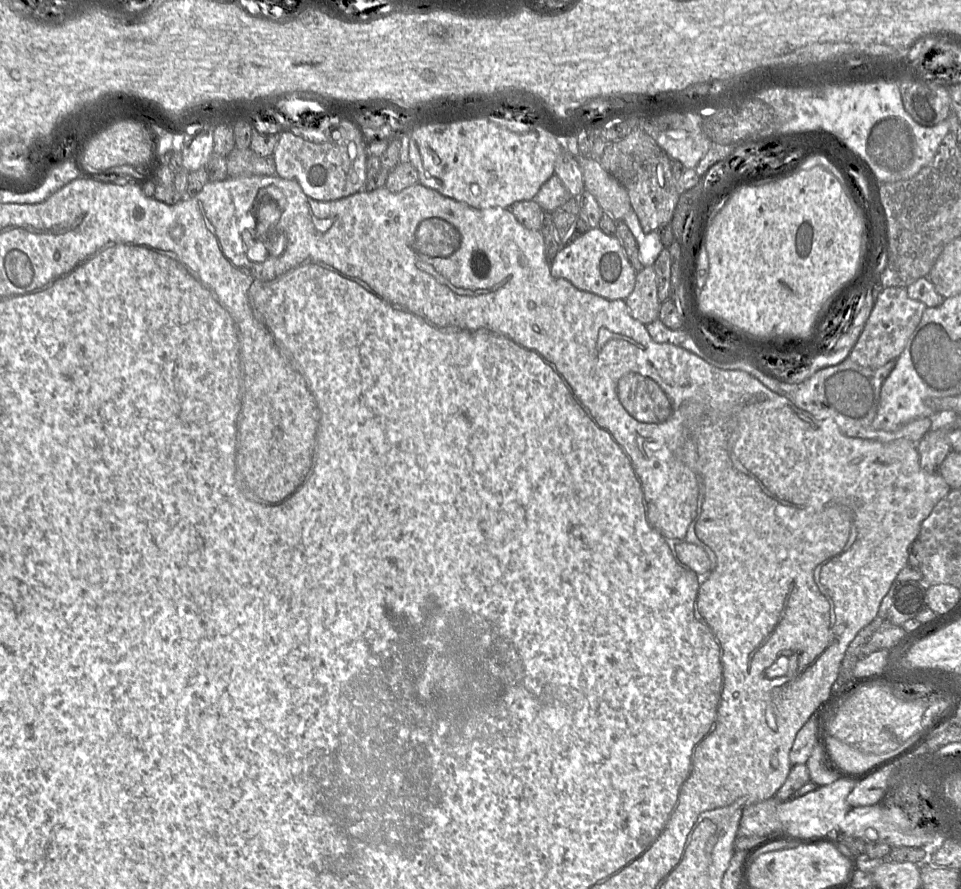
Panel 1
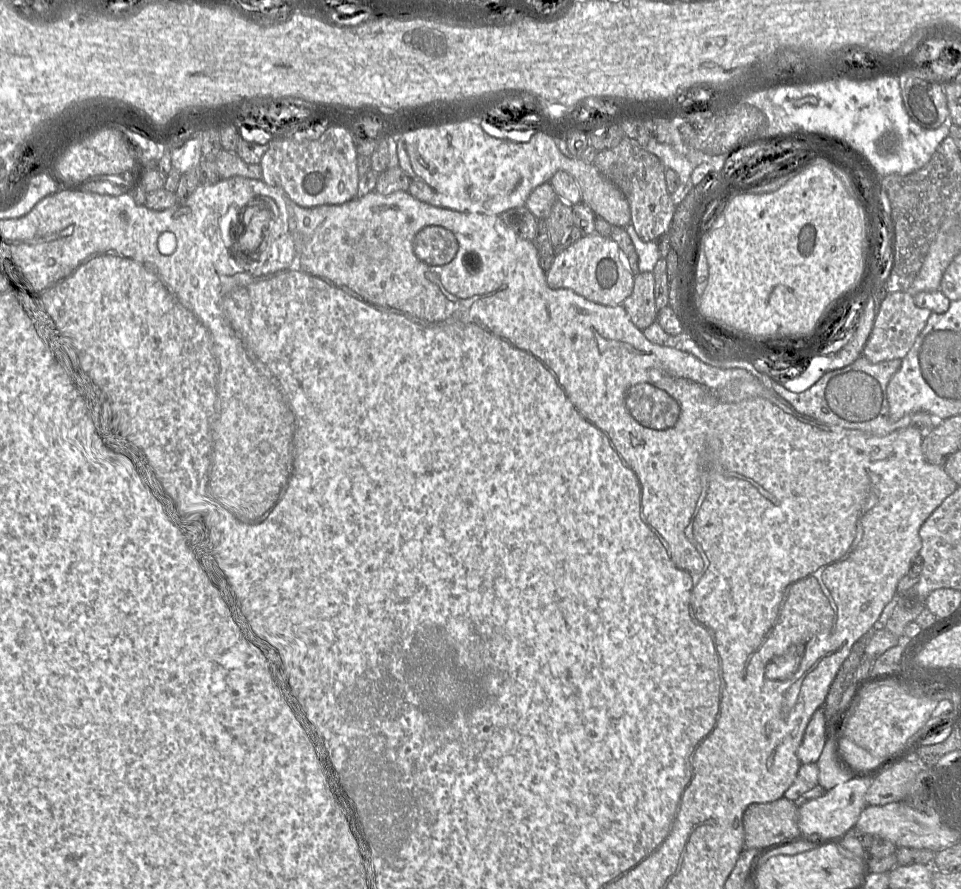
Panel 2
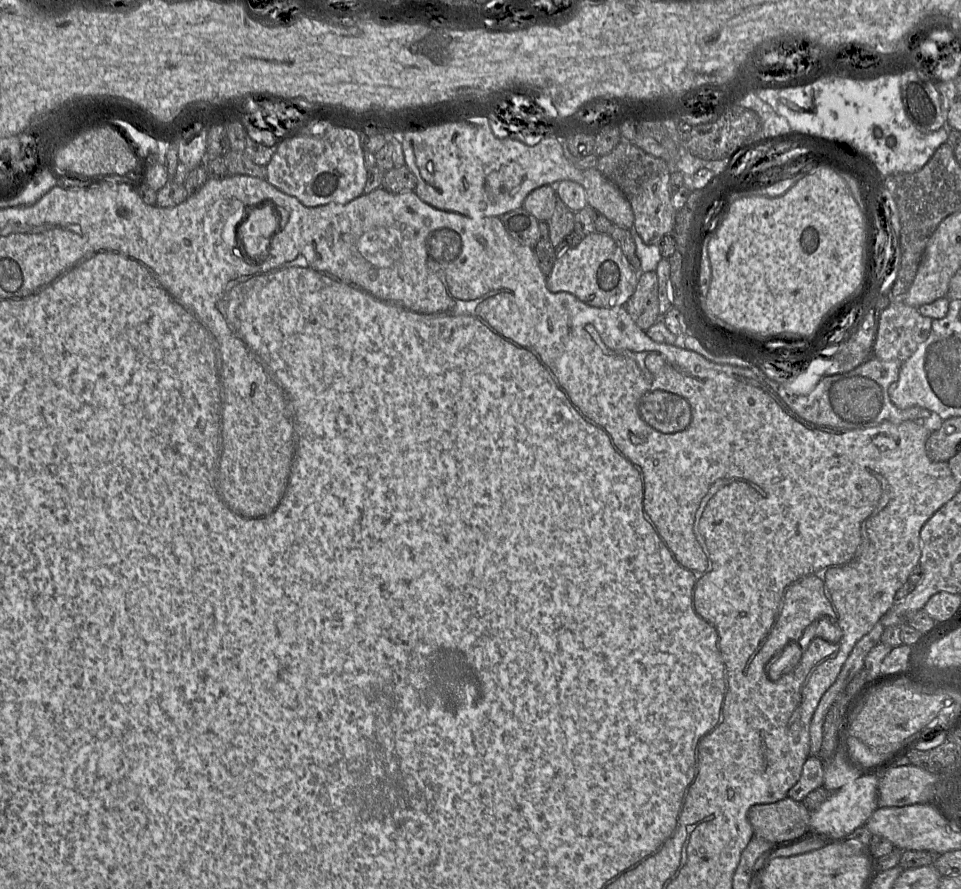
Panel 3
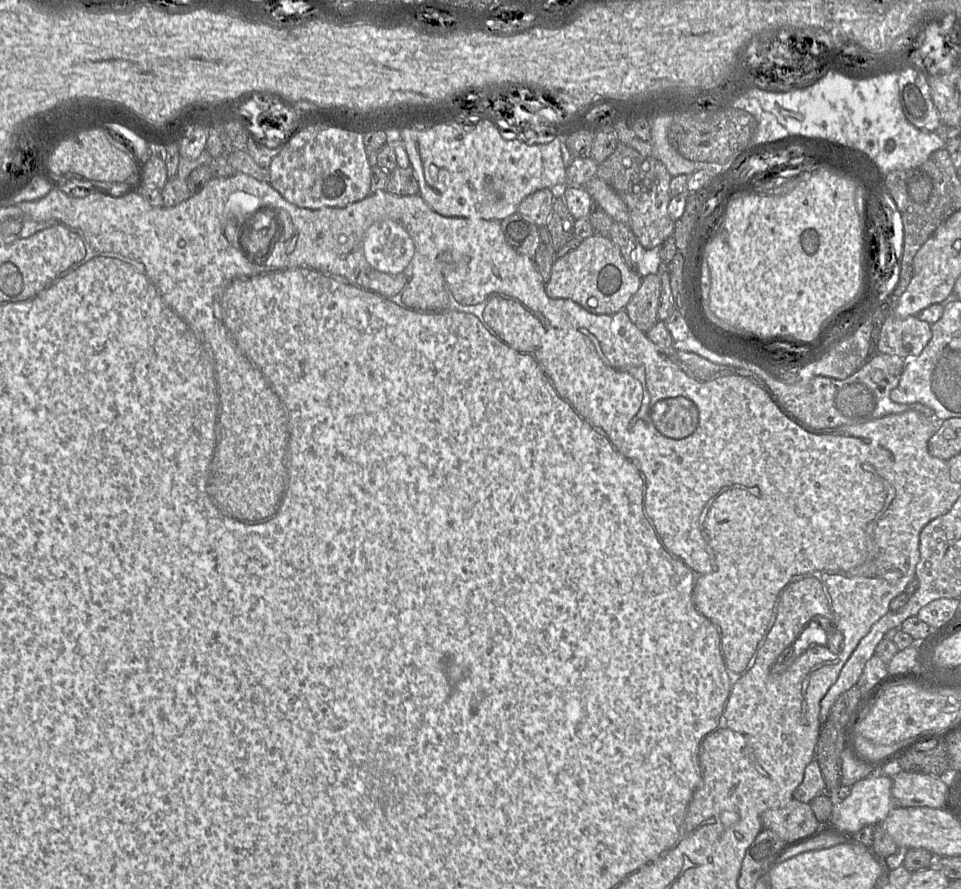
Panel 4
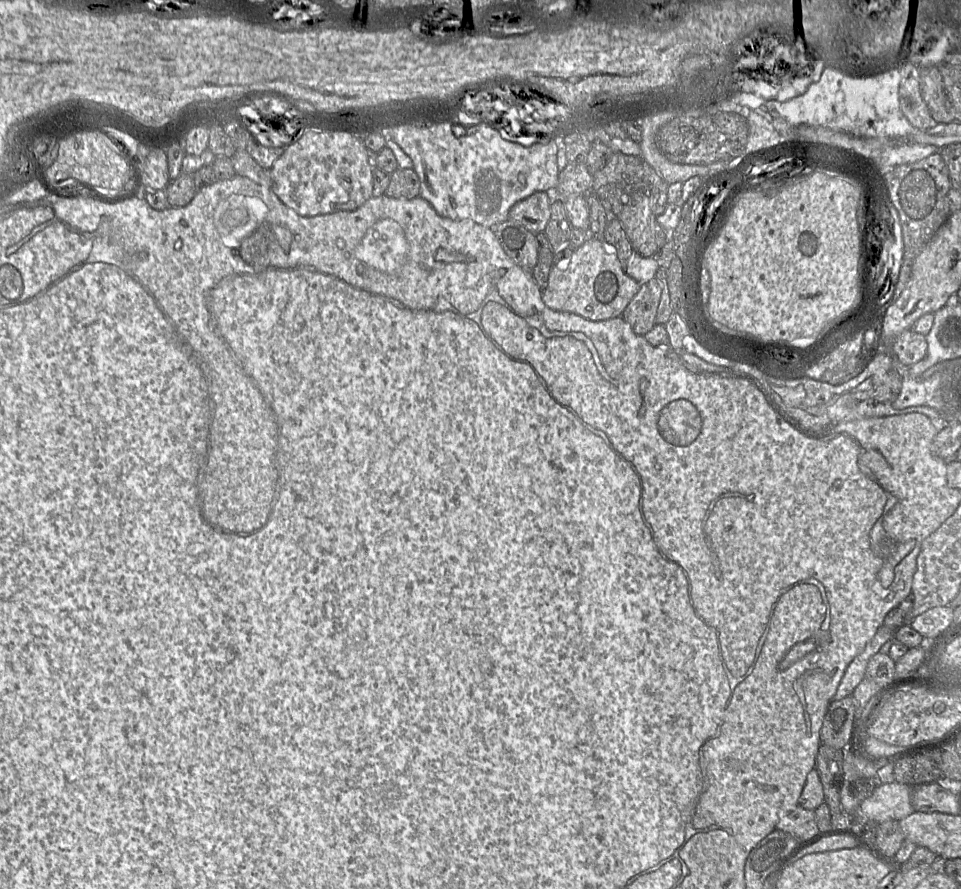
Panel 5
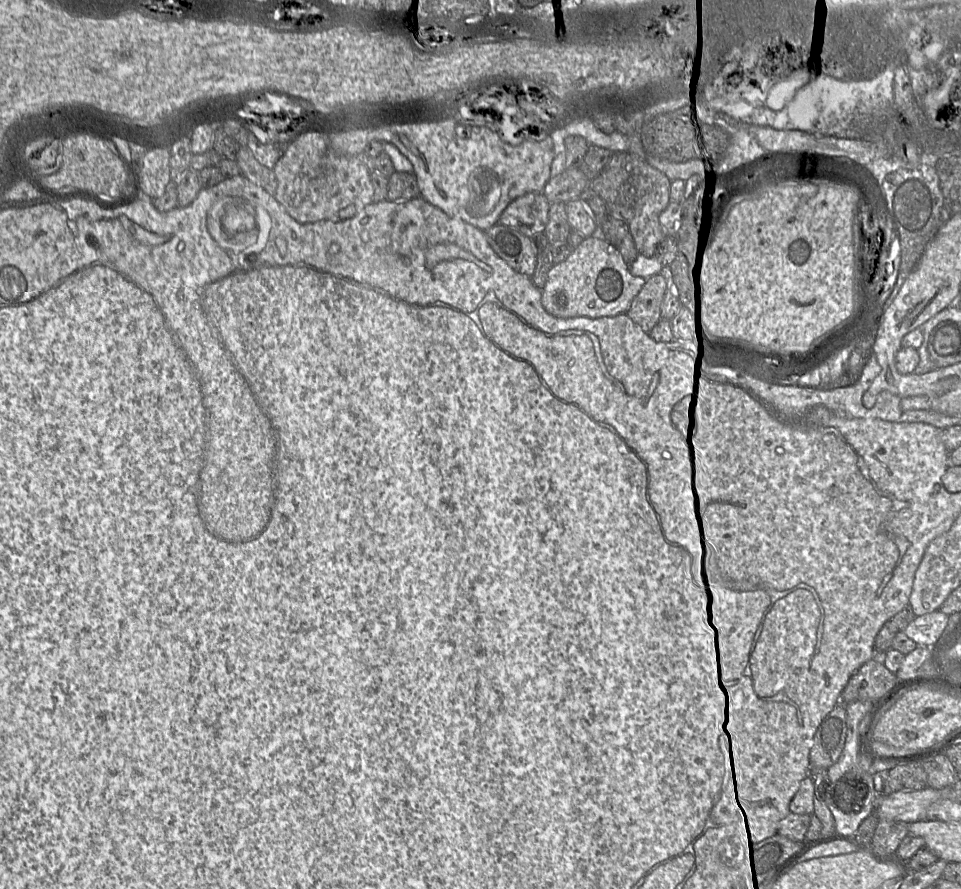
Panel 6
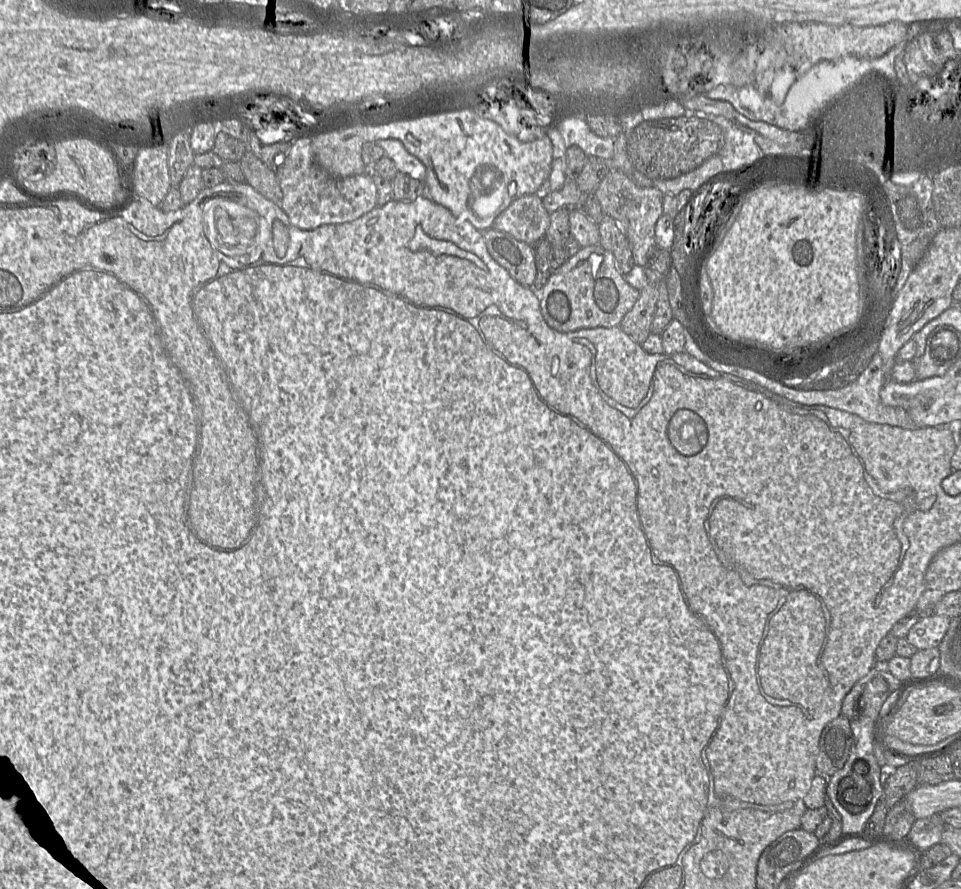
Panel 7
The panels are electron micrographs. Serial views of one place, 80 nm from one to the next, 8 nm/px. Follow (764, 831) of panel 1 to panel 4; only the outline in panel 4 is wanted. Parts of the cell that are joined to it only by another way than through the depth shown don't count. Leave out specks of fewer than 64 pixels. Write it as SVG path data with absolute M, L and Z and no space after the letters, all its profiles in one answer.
M792 799L786 806L765 811L763 830L770 830L784 841L797 841L811 835L819 823L809 804Z

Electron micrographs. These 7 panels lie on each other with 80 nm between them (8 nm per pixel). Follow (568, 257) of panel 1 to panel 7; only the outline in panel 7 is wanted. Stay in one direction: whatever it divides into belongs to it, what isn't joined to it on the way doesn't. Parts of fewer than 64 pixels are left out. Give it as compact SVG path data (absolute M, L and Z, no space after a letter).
M600 244L581 247L560 268L552 271L539 291L542 316L558 332L618 326L639 296L640 291L627 283L619 271L614 255Z

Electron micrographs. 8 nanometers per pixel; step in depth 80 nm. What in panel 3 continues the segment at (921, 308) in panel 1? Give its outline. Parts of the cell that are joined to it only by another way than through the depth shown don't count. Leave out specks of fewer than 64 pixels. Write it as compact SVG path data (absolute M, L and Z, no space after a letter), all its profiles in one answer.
M894 299L880 315L872 356L881 360L908 359L930 335L933 319L922 315L918 307L907 305L902 299Z

